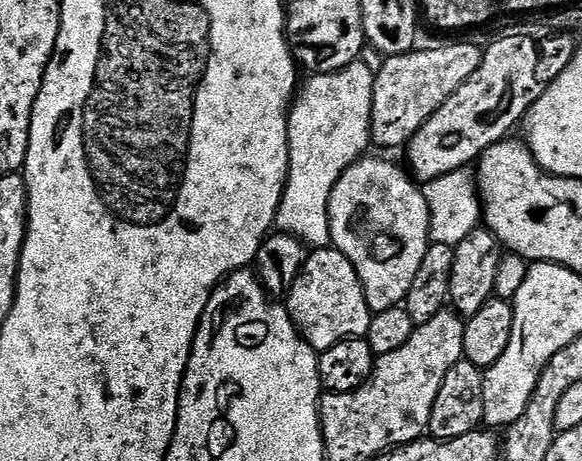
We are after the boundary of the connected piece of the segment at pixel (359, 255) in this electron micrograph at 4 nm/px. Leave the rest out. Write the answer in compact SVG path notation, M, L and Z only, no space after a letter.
M362 156L351 163L331 188L330 240L333 249L339 250L352 264L367 304L374 314L379 314L405 303L408 288L412 288L412 280L424 260L424 252L430 247L430 219L422 190L411 177L404 170L402 172L400 167L393 166L382 158L370 157Z

